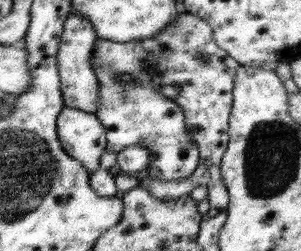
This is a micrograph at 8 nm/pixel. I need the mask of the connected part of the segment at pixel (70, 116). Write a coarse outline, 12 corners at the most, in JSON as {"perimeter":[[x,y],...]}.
{"perimeter":[[65,106],[56,131],[63,150],[89,174],[106,150],[95,114]]}

